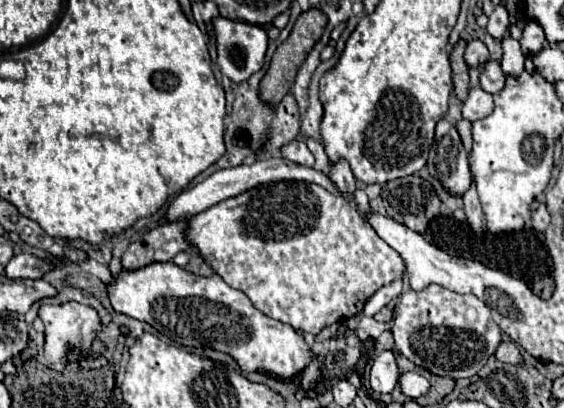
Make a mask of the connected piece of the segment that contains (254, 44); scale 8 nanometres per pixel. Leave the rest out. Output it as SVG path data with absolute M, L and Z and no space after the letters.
M213 18L215 36L217 36L217 64L221 72L233 80L233 82L245 82L255 72L263 68L263 58L267 52L267 32L261 26L253 26L249 22L241 20L229 20L229 18Z

